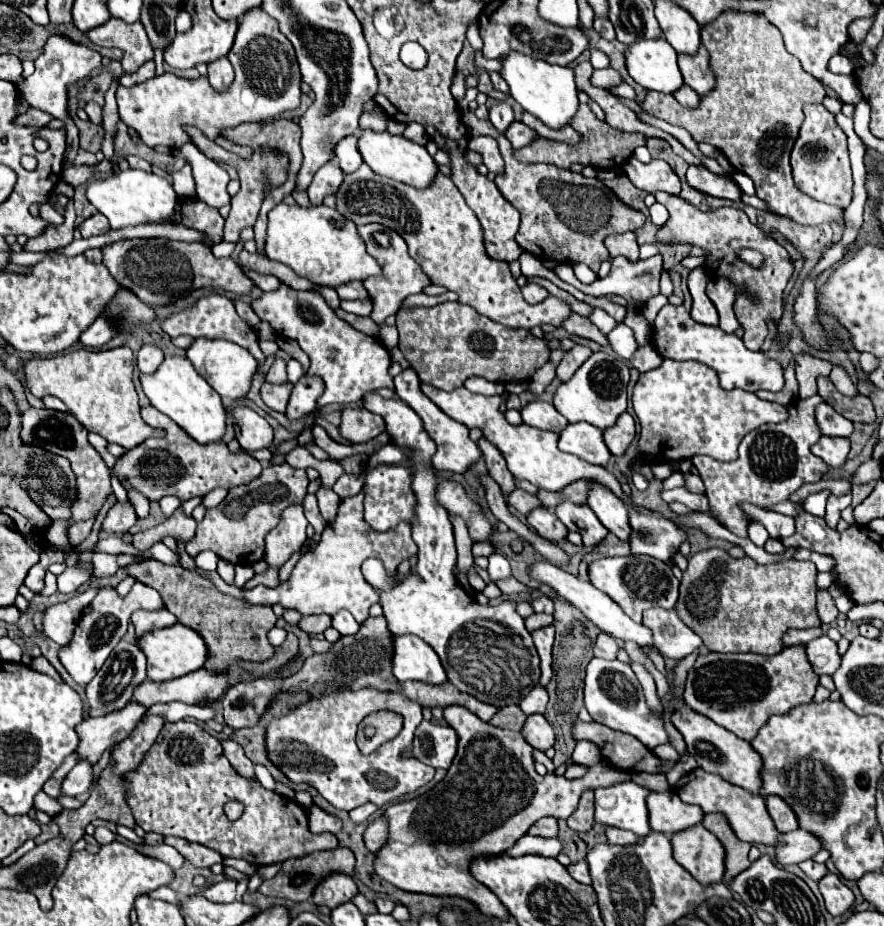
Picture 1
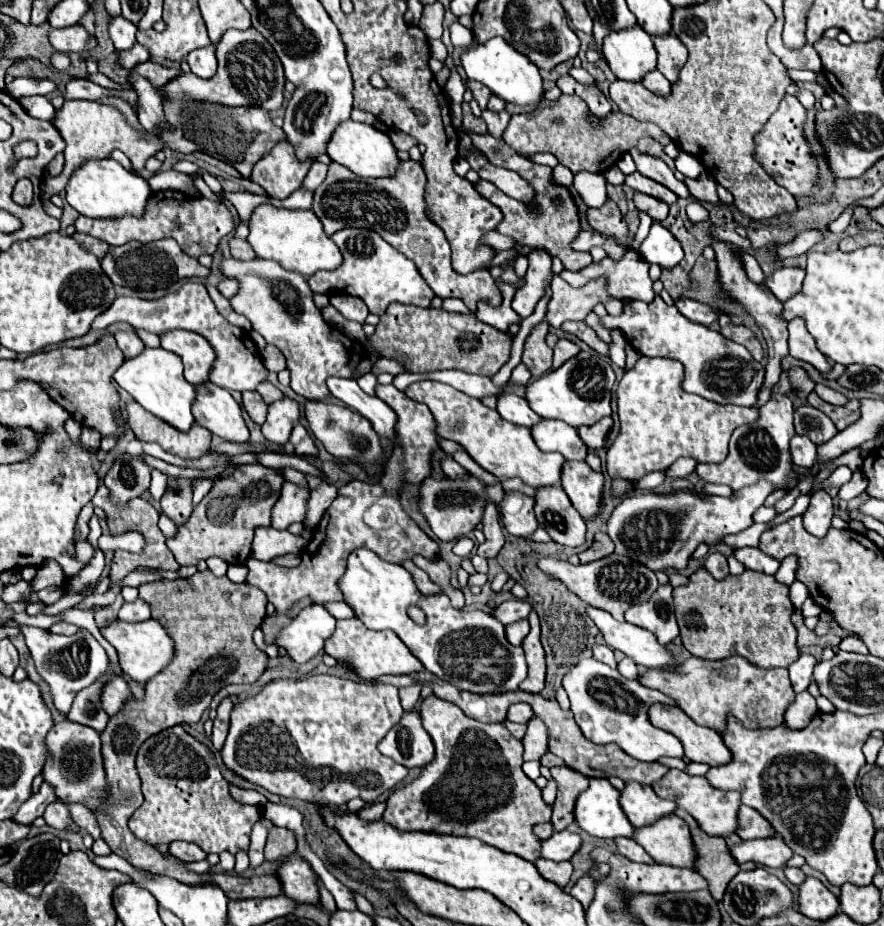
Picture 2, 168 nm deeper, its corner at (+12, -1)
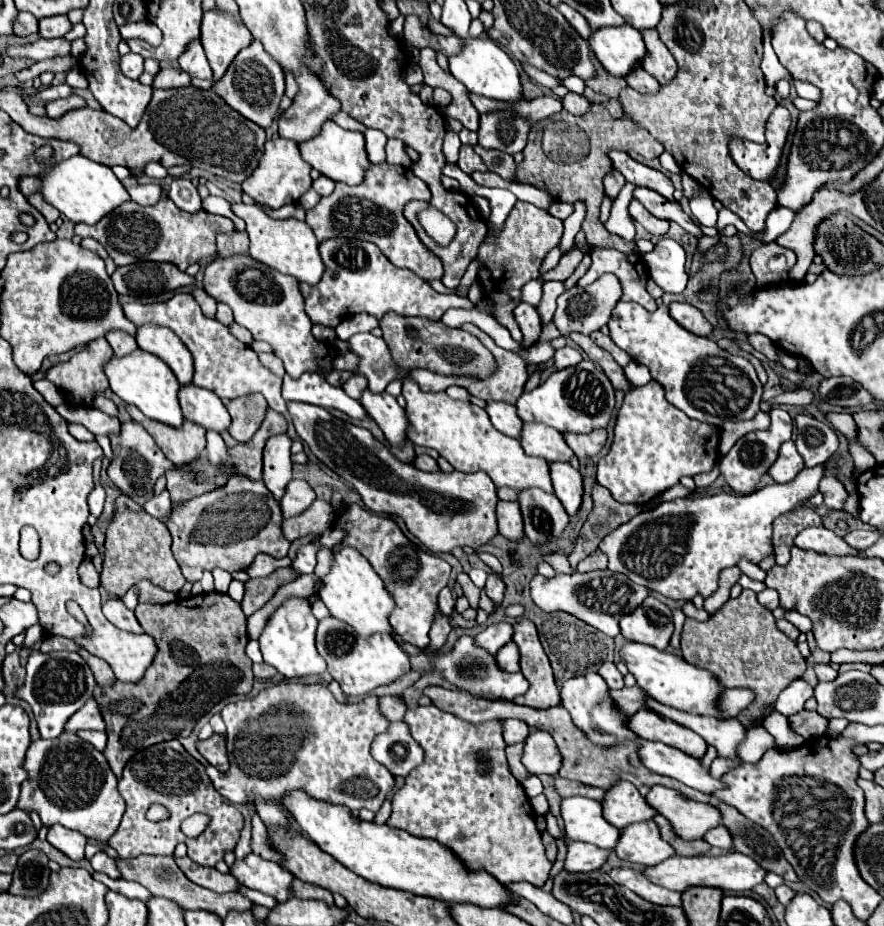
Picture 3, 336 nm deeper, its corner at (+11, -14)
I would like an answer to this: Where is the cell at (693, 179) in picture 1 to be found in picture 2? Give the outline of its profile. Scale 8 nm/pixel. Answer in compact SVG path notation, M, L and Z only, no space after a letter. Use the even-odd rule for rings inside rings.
M632 148L632 150L628 150L628 152L630 152L630 156L634 158L636 170L638 170L640 174L644 174L644 176L648 176L648 178L660 182L660 184L664 184L666 188L670 188L670 190L672 190L674 194L678 194L680 198L688 198L688 196L690 196L686 184L680 182L680 180L676 180L674 172L672 172L660 158L642 154L642 152L638 152L636 148Z

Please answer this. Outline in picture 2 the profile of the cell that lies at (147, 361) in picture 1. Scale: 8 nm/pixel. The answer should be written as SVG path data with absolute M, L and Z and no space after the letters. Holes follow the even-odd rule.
M118 330L118 332L114 332L114 338L116 338L116 344L124 352L126 358L132 358L132 356L136 356L136 354L140 354L144 350L144 344L136 336L136 332Z

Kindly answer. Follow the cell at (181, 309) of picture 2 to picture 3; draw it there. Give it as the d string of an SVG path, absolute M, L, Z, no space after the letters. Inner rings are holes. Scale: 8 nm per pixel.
M175 293L173 299L165 303L155 305L141 305L141 303L125 303L123 305L125 317L135 323L135 327L141 327L145 323L155 323L161 327L169 327L191 351L195 359L195 377L193 383L197 387L205 387L213 391L221 399L235 399L243 395L263 393L269 407L285 413L287 401L281 397L281 379L275 377L269 369L265 369L259 363L257 353L247 347L245 343L237 341L225 325L221 325L217 319L209 319L201 313L201 307L193 299L191 293Z

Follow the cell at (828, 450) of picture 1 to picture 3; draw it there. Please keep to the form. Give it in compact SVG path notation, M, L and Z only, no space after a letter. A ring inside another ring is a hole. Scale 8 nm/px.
M787 441L781 445L779 451L779 459L775 463L775 467L769 469L769 475L777 481L777 483L789 483L791 479L797 477L797 473L805 467L805 461L801 461L801 455L795 451L795 443Z

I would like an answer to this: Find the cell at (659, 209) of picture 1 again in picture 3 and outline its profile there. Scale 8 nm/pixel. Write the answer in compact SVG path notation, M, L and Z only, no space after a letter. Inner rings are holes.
M661 237L651 253L643 253L643 261L649 277L655 279L665 293L683 293L689 279L685 271L687 255L677 241Z

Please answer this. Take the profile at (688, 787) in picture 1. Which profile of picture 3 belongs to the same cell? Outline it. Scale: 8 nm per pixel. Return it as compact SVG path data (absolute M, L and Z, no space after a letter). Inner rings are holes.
M653 787L645 801L663 817L667 817L677 835L681 835L687 841L703 839L703 835L713 829L723 825L721 823L721 811L709 803L699 803L693 799L687 799L679 795L673 789L667 787Z

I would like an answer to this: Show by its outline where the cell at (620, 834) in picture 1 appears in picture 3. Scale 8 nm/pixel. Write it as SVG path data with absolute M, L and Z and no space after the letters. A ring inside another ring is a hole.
M725 853L721 857L709 857L709 855L697 855L697 857L679 857L673 855L671 859L665 859L663 863L655 867L643 869L645 877L653 881L655 885L673 889L673 891L685 891L691 885L707 885L707 887L719 887L725 893L745 893L753 889L757 883L763 883L767 871L751 857L743 853Z

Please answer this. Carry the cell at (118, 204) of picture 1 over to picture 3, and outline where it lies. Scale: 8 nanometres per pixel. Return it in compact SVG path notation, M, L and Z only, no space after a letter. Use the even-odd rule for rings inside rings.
M73 155L61 163L57 163L51 171L39 175L43 179L41 185L41 195L53 205L57 207L67 219L71 219L73 223L85 223L85 225L95 225L99 223L109 211L121 207L123 203L131 201L127 189L123 187L123 183L115 177L115 173L101 165L95 163L83 155Z

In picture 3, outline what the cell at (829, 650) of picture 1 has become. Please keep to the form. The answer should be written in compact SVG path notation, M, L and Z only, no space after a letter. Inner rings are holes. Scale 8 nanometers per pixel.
M795 679L787 689L781 691L781 695L775 701L775 711L783 713L783 715L795 715L799 711L803 711L805 701L813 697L813 687L803 681L803 679Z

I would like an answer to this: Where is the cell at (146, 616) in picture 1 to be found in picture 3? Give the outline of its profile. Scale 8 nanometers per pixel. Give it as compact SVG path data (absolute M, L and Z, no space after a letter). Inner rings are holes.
M109 599L105 605L103 605L103 613L107 615L107 619L119 627L119 629L125 629L129 633L143 633L137 617L133 611L129 611L121 599Z

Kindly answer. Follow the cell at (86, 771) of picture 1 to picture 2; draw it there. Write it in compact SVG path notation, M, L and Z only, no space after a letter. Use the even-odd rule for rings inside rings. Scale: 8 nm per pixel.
M44 782L40 792L32 794L32 798L28 798L28 802L24 802L24 806L20 806L20 810L12 816L12 820L24 826L30 826L38 816L44 814L44 808L50 802L56 802L56 796L52 794L52 786Z

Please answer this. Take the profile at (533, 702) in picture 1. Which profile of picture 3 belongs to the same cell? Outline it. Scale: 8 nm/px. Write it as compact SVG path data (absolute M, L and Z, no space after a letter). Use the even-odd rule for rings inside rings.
M505 719L503 721L503 737L507 739L507 745L511 743L523 743L529 735L529 727L521 719Z

